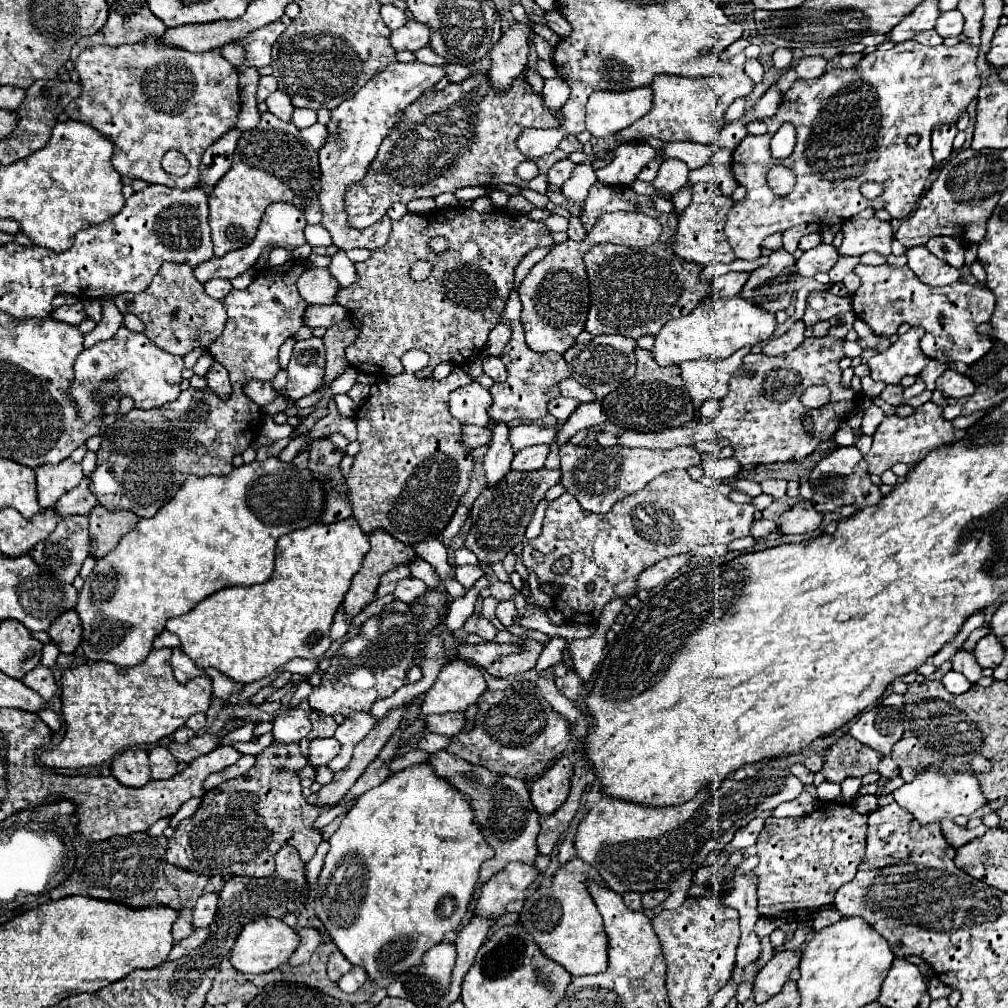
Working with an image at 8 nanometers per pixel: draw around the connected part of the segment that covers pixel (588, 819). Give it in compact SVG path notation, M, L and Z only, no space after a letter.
M788 775L772 781L726 779L716 791L704 787L694 799L668 809L652 809L602 797L576 829L576 857L596 867L614 893L668 889L670 897L660 907L676 909L688 897L688 887L696 873L694 869L702 867L704 859L712 851L730 843L734 833L746 827L754 815L772 811L780 803L796 799L802 791L804 785L800 779Z

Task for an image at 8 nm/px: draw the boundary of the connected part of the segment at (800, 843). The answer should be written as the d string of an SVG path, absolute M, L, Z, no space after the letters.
M832 803L826 809L818 809L800 819L772 819L762 831L756 847L760 863L756 867L758 875L758 913L764 917L786 917L786 919L804 919L812 911L832 905L834 895L840 885L852 881L858 865L864 859L866 849L866 821L868 815L858 813L852 805Z

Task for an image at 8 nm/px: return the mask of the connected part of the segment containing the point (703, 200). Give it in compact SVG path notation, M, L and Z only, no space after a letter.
M698 183L692 187L692 203L680 213L680 223L678 223L678 233L674 241L674 253L686 261L702 263L708 265L712 261L722 261L722 263L732 263L736 259L732 247L728 245L726 233L724 233L724 223L728 209L734 205L730 197L726 197L718 185L714 183Z

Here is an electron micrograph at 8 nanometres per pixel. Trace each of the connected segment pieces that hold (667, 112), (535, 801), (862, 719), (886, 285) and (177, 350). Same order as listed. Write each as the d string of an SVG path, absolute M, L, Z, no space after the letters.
M734 69L728 77L674 77L674 75L658 75L650 85L654 91L654 107L648 115L638 119L626 131L618 133L624 141L644 141L648 137L656 137L662 141L694 141L694 143L714 143L718 139L720 129L724 127L724 113L732 101L740 97L748 97L754 89L752 79L742 71Z
M568 757L556 761L538 781L530 785L530 801L540 815L554 813L568 797L570 791L570 775L572 763Z
M892 693L874 709L864 711L850 727L850 735L860 743L876 749L882 755L880 773L886 779L898 775L898 765L892 761L892 747L904 735L904 697Z
M888 263L870 267L856 265L854 273L862 279L862 285L852 297L852 307L856 317L870 325L874 335L890 337L898 331L903 323L924 327L924 337L920 341L920 349L936 361L950 363L962 361L972 365L980 357L984 357L992 347L992 337L980 335L976 327L992 317L994 311L994 295L988 287L970 285L970 283L950 283L944 287L924 285L910 267L892 267Z
M164 263L160 269L166 273L156 273L150 287L138 295L122 293L114 299L116 307L122 313L136 315L144 325L144 335L164 351L172 355L186 355L198 347L208 347L226 325L224 305L216 299L210 299L204 293L204 285L200 285L194 277L194 271L182 263Z

